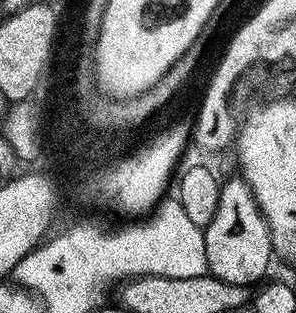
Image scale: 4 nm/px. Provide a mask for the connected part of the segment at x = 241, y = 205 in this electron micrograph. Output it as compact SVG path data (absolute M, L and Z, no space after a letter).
M234 175L229 182L225 181L220 186L220 193L203 230L208 272L212 276L227 283L250 287L256 286L266 276L264 273L269 269L269 260L274 260L275 257L273 240L251 187L240 176Z

